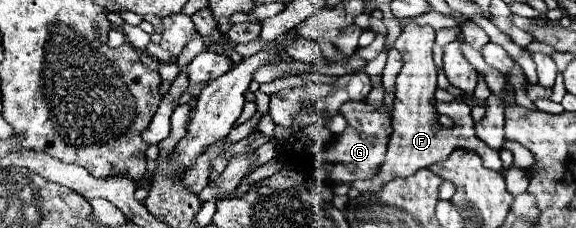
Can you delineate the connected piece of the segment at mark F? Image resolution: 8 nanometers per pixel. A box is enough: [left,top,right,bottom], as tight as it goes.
[352,25,506,193]

